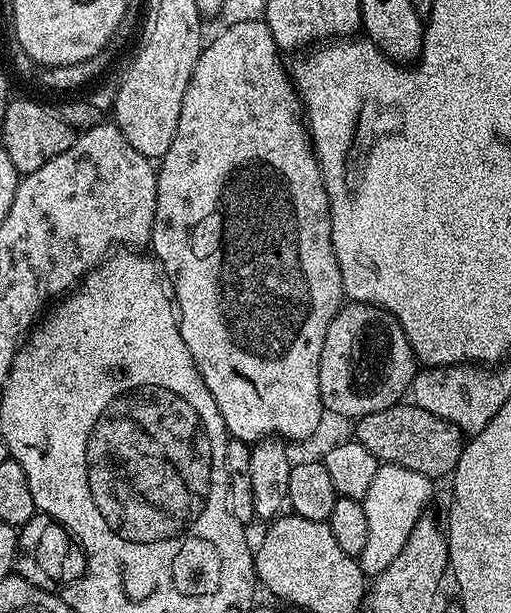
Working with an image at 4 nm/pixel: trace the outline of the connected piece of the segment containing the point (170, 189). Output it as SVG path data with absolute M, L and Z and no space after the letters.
M262 20L224 25L222 29L199 52L189 88L185 88L185 100L181 100L181 120L177 120L175 139L157 166L155 223L151 229L149 250L169 283L185 348L189 348L213 400L217 400L217 412L221 412L221 420L228 435L234 441L248 444L272 436L294 444L302 438L313 437L319 421L325 417L319 387L321 348L325 344L325 332L329 332L329 324L345 302L341 268L337 264L331 239L331 198L327 194L327 183L323 181L319 155L315 153L311 136L307 133L307 123L301 113L301 99L285 62L283 66L284 55L273 40L273 32L269 32L266 22Z

